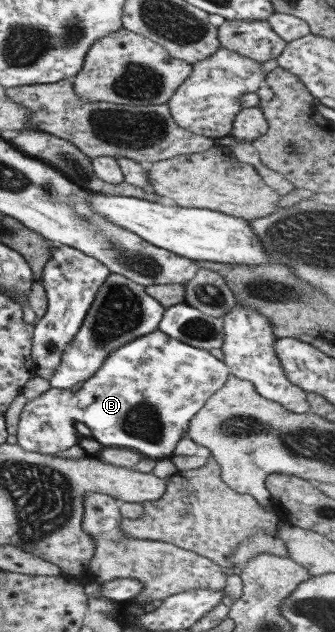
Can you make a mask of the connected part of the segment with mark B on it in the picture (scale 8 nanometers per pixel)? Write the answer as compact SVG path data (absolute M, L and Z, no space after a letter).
M155 329L111 351L99 369L75 393L49 387L39 397L27 400L19 415L16 445L30 453L54 456L77 445L79 437L75 435L72 423L78 422L90 430L90 437L101 447L126 448L155 461L170 459L176 444L185 436L191 417L199 411L205 399L223 386L228 374L227 366L207 350L188 346Z

